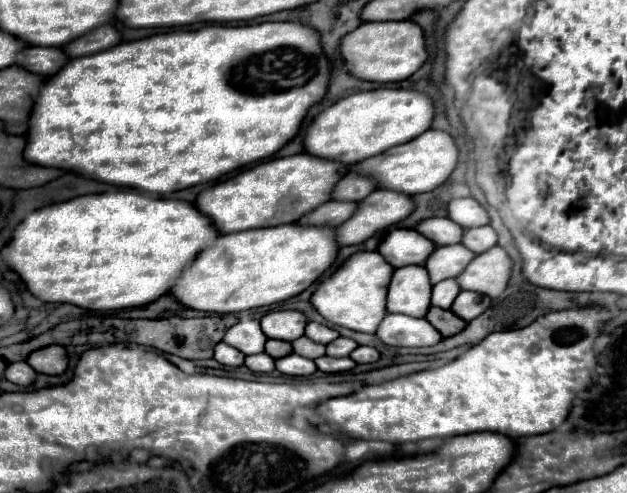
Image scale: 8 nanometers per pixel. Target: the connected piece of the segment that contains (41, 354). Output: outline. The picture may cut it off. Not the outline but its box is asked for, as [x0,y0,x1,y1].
[26,346,68,376]

